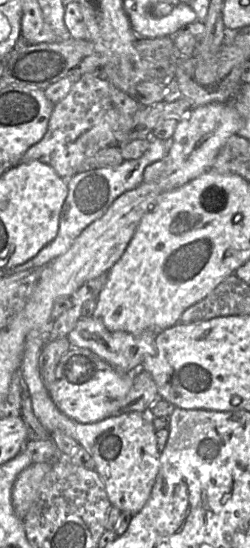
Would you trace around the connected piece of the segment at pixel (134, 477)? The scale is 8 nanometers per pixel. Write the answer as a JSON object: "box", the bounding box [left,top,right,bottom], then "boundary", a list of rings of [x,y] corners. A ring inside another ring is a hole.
{"box":[19,332,161,515],"boundary":[[[29,332],[19,368],[34,415],[50,433],[61,431],[85,448],[94,459],[95,470],[104,483],[111,505],[131,515],[138,515],[151,497],[161,466],[161,452],[157,447],[151,417],[147,413],[129,412],[97,422],[80,423],[63,414],[51,399],[38,370],[38,358],[46,341],[46,332]]]}

